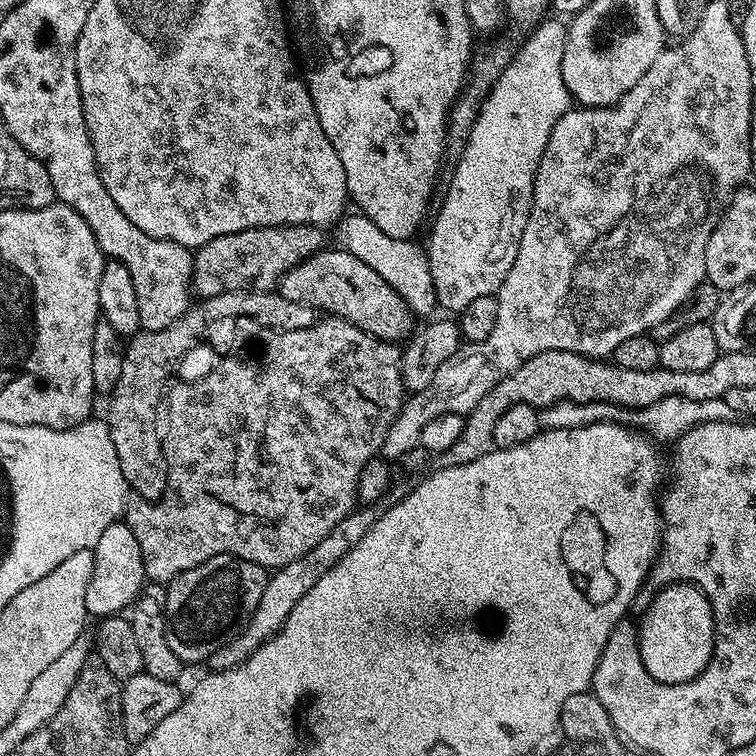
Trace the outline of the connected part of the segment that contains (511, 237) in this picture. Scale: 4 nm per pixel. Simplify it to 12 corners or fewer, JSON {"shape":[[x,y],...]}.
{"shape":[[545,18],[484,99],[426,243],[436,303],[500,291],[570,107]]}

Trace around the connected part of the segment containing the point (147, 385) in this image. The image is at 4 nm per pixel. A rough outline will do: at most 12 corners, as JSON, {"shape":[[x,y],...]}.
{"shape":[[276,290],[193,303],[127,341],[106,419],[122,478],[155,502],[168,489],[156,429],[172,367],[228,323],[274,332],[316,309]]}

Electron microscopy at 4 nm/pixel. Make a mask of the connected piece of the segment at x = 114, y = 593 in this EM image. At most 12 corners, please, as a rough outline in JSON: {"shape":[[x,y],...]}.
{"shape":[[123,522],[92,553],[89,617],[131,609],[146,583],[142,550]]}

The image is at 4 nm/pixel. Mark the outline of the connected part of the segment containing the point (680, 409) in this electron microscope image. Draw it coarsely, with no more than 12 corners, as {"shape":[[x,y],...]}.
{"shape":[[662,398],[654,406],[563,400],[538,411],[544,430],[622,424],[653,441],[735,421],[724,399]]}

